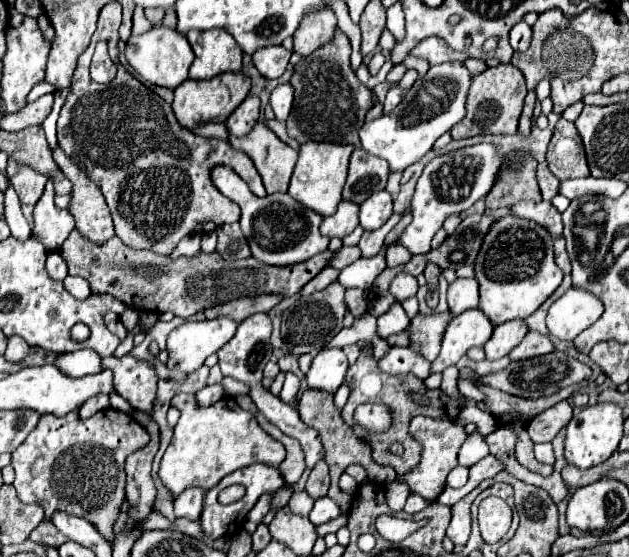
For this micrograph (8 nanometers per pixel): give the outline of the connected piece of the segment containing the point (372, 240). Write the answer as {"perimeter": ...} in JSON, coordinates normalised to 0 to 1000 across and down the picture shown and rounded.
{"perimeter":[[[625,381],[622,391],[618,391],[606,409],[599,409],[599,413],[593,413],[593,417],[580,417],[580,420],[577,420],[577,438],[571,438],[577,460],[596,460],[596,456],[609,445],[609,431],[612,431],[615,417],[618,417],[634,395],[638,395],[638,384],[634,384],[634,381]]]}

